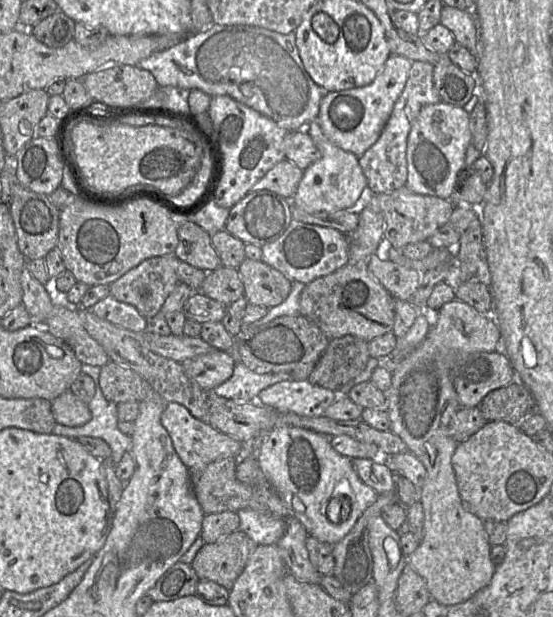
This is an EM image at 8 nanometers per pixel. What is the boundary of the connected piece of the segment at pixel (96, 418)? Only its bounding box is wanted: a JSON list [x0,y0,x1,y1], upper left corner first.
[52,364,131,465]

